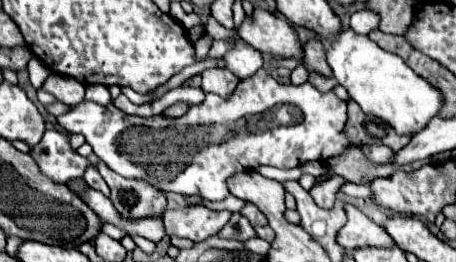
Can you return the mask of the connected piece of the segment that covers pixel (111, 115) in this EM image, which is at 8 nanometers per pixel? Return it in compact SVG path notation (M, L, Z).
M263 68L257 70L251 78L245 78L237 84L235 92L231 94L231 98L221 98L217 94L207 94L205 102L201 106L191 106L189 112L181 118L165 118L165 116L153 116L153 118L139 118L139 116L129 116L129 114L123 114L121 110L117 110L113 104L111 106L101 106L101 104L95 104L95 102L89 102L89 100L83 100L81 104L73 106L67 114L61 114L57 116L57 124L61 128L65 128L69 134L83 134L85 136L85 142L93 148L93 152L117 174L125 176L125 178L141 178L141 180L147 180L149 184L153 184L155 188L163 190L163 192L175 192L175 194L181 194L183 192L193 192L193 196L201 196L205 200L223 200L225 196L229 196L229 190L227 190L227 178L237 174L237 172L245 172L245 170L255 170L259 166L275 166L275 168L297 168L305 162L313 162L313 160L319 160L319 162L327 162L329 158L335 158L339 154L343 154L343 150L347 146L353 146L349 142L349 138L345 136L345 122L347 122L347 104L343 100L339 100L333 92L319 92L315 86L311 86L309 82L301 84L301 86L295 86L295 84L277 84Z

